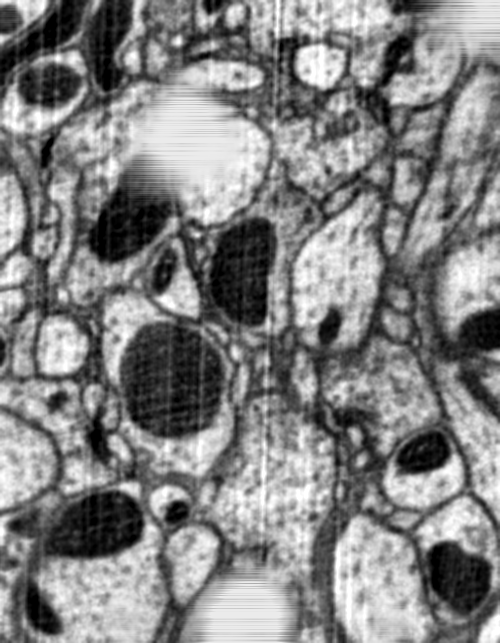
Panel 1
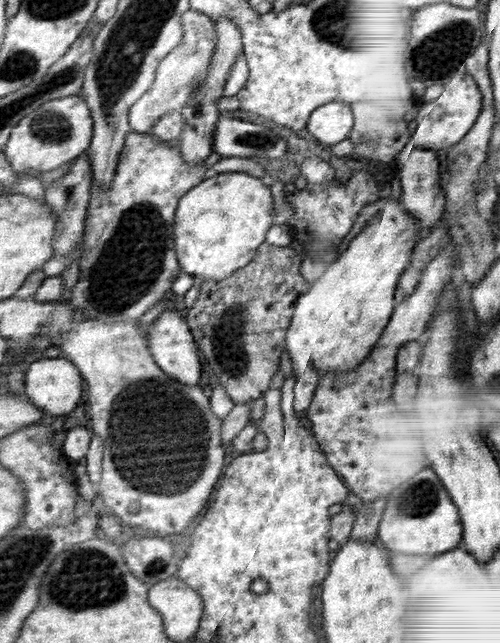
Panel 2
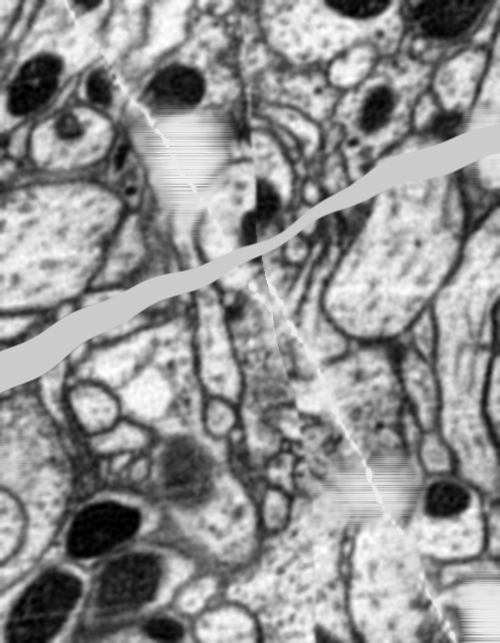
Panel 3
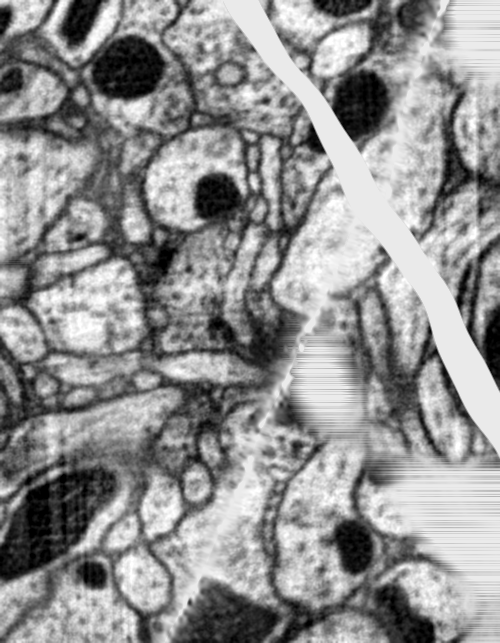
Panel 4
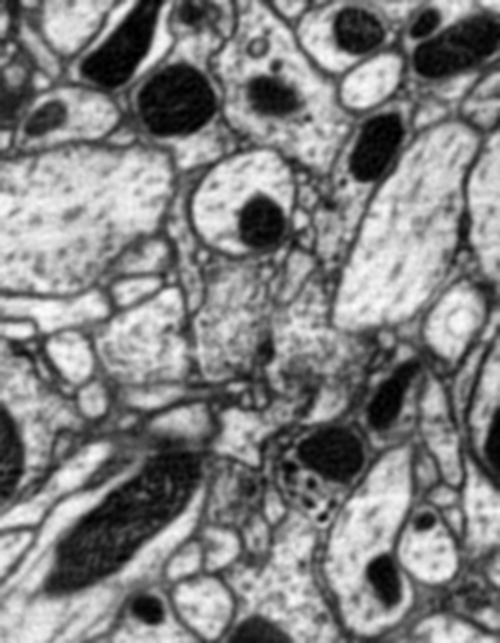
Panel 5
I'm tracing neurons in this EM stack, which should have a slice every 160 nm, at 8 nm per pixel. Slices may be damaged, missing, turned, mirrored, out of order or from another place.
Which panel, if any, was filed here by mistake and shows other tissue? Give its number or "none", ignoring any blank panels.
none

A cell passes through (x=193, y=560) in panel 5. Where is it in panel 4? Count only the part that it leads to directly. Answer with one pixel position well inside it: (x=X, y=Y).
(x=122, y=537)

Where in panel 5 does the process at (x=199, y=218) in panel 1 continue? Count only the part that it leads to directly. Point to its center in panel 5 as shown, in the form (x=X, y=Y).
(x=244, y=207)

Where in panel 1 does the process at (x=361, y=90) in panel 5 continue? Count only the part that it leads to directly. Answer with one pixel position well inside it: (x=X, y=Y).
(x=320, y=66)

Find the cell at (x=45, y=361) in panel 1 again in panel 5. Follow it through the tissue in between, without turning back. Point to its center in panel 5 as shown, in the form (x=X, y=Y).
(x=70, y=352)

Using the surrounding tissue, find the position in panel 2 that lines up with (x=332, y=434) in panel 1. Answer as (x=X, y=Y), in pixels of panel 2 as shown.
(x=322, y=478)

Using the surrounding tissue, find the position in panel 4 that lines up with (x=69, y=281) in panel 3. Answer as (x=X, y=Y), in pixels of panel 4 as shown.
(x=0, y=241)

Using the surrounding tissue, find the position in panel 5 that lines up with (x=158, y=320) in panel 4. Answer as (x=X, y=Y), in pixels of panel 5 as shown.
(x=197, y=349)

